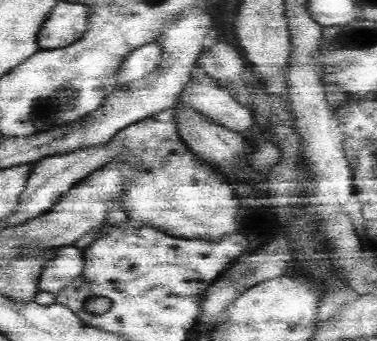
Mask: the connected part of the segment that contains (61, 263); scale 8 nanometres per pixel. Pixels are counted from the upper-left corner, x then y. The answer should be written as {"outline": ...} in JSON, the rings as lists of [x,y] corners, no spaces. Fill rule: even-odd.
{"outline":[[[67,246],[59,250],[55,260],[47,262],[38,281],[40,292],[59,292],[67,284],[73,282],[83,272],[83,252],[75,246]]]}

